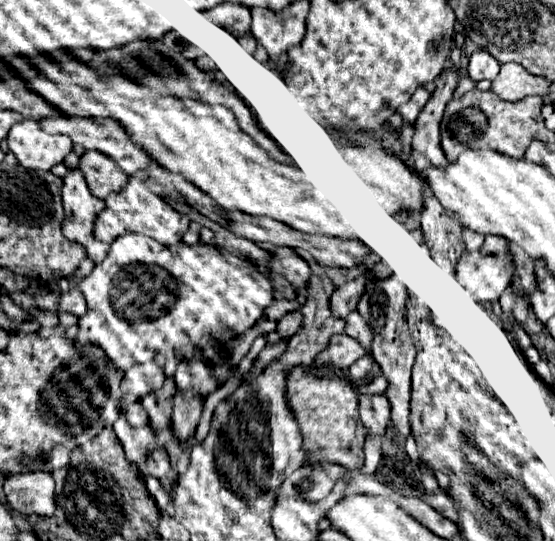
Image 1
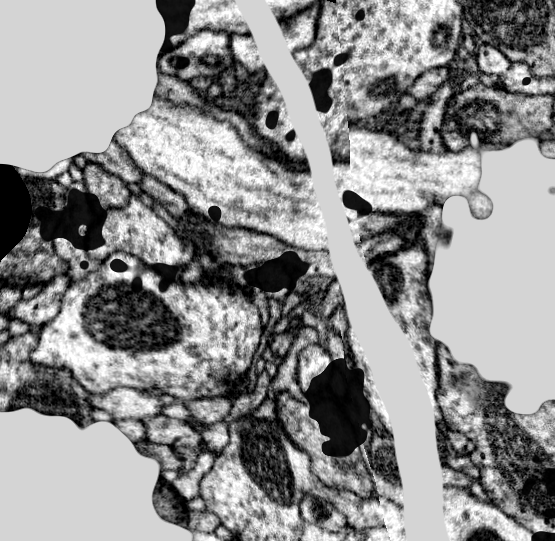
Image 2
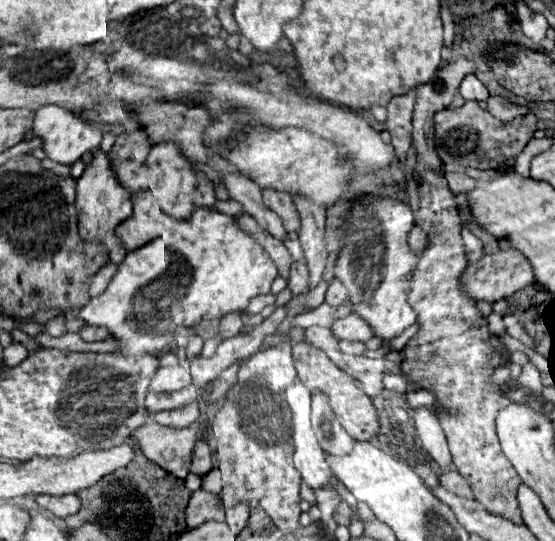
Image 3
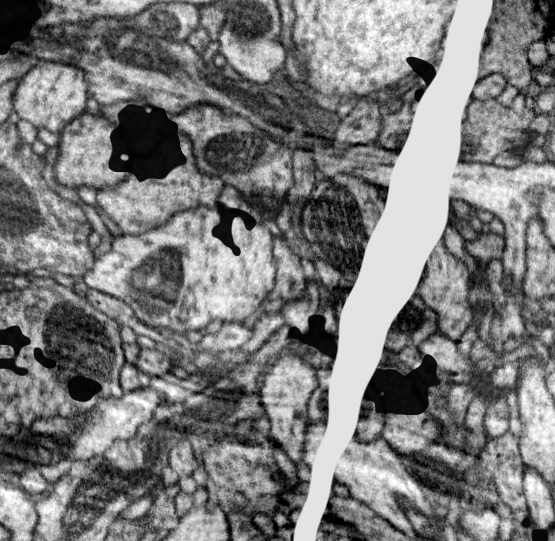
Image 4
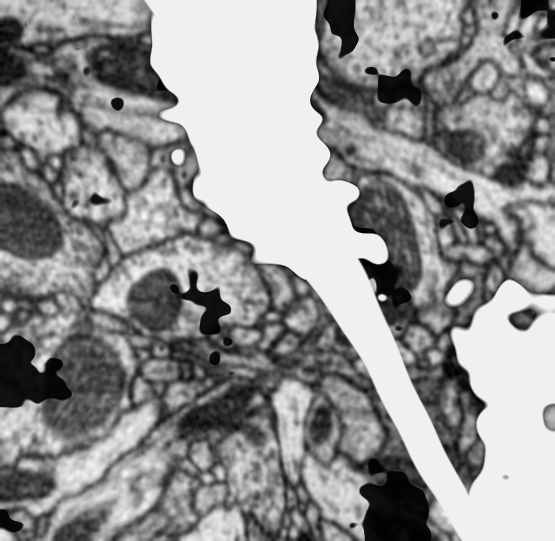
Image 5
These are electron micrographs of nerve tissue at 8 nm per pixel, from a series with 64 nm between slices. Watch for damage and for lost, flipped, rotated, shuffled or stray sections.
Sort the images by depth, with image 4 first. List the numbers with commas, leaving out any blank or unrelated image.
4, 5, 3, 1, 2

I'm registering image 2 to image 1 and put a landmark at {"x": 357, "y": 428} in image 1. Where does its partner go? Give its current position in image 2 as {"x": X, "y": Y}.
{"x": 357, "y": 455}

